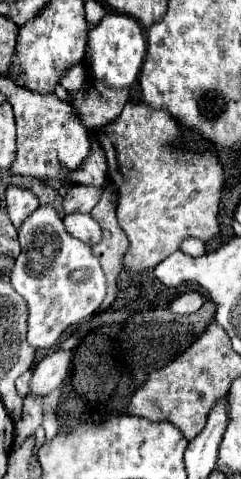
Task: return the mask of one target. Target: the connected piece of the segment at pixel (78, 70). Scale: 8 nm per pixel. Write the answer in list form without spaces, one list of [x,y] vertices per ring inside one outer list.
[[[76,64],[74,68],[70,68],[70,72],[66,72],[66,80],[62,80],[62,86],[68,92],[72,92],[72,90],[82,88],[84,80],[86,80],[86,68],[84,68],[84,64]]]

